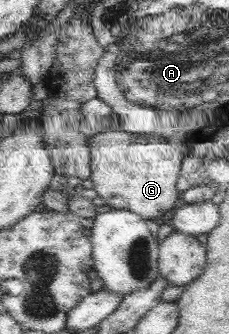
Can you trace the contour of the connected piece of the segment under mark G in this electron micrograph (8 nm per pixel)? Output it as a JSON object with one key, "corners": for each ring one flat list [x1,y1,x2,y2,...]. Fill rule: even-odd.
{"corners":[[98,135,89,138,92,163,89,186,94,188,109,207,130,210,142,218,164,220,180,205,177,191,180,167,187,156,182,139,156,142,156,144,110,144,98,142]]}

